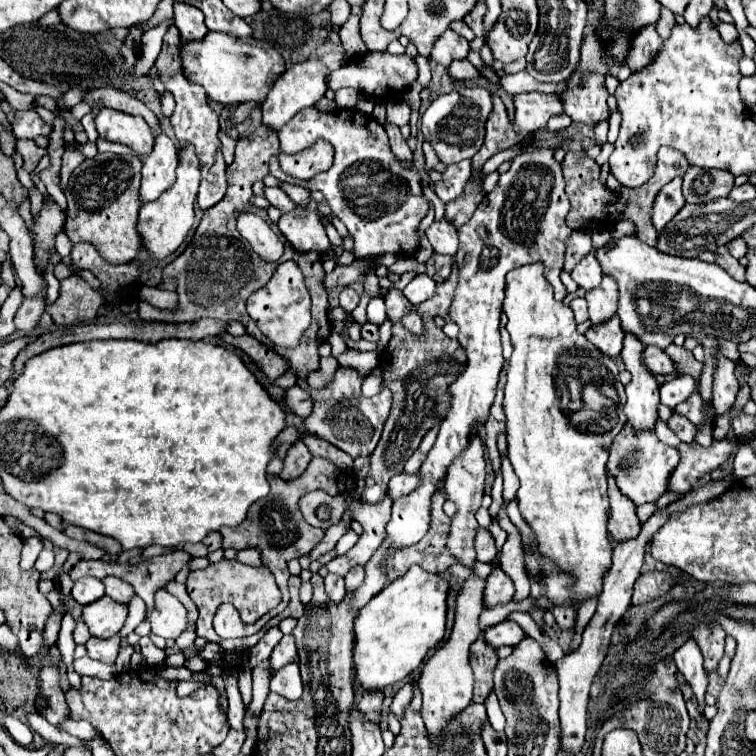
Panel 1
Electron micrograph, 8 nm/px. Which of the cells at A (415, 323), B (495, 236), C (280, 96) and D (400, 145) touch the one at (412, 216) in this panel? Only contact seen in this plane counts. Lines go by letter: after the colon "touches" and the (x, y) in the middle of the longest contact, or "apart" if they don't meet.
A: apart
B: apart
C: touches (293, 116)
D: touches (391, 148)

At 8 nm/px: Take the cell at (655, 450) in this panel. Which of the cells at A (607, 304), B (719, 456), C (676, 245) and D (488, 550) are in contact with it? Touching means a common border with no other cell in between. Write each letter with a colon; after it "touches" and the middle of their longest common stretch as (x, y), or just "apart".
A: apart
B: touches (673, 468)
C: apart
D: apart

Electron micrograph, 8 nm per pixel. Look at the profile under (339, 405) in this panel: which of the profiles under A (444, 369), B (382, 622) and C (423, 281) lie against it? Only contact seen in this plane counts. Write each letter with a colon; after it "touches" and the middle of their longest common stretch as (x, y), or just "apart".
A: touches (386, 419)
B: apart
C: apart

